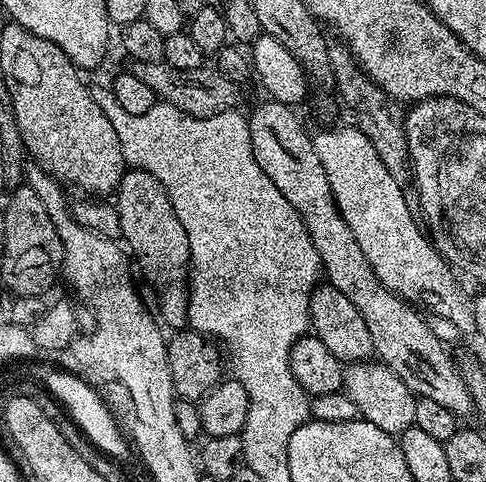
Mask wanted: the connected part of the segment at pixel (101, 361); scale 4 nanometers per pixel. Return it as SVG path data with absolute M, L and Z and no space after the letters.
M25 165L23 181L34 188L38 196L42 196L42 204L46 204L50 220L54 220L54 228L58 228L64 249L63 281L68 281L69 288L92 309L96 317L96 327L89 334L81 333L72 339L76 343L76 356L81 365L85 365L87 374L100 372L112 382L120 382L122 386L118 384L118 390L124 398L132 396L178 400L174 392L174 380L170 380L168 343L166 334L163 334L165 331L153 315L153 319L148 315L136 291L132 274L128 271L129 259L121 243L106 236L98 236L98 232L90 232L90 228L82 228L82 224L74 220L69 199L64 199L65 187L41 166Z

